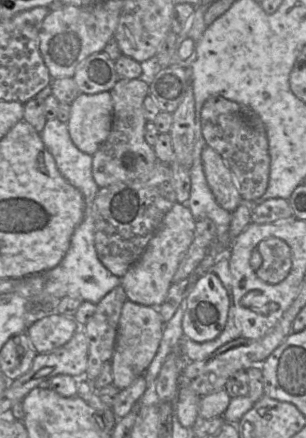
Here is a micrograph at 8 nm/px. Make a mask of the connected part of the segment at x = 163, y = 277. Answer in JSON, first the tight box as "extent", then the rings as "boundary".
{"extent":[120,202,196,307],"boundary":[[[175,202],[164,216],[142,255],[120,278],[120,284],[126,292],[127,300],[145,306],[159,307],[166,299],[179,263],[195,236],[196,220],[190,209],[187,204]]]}

